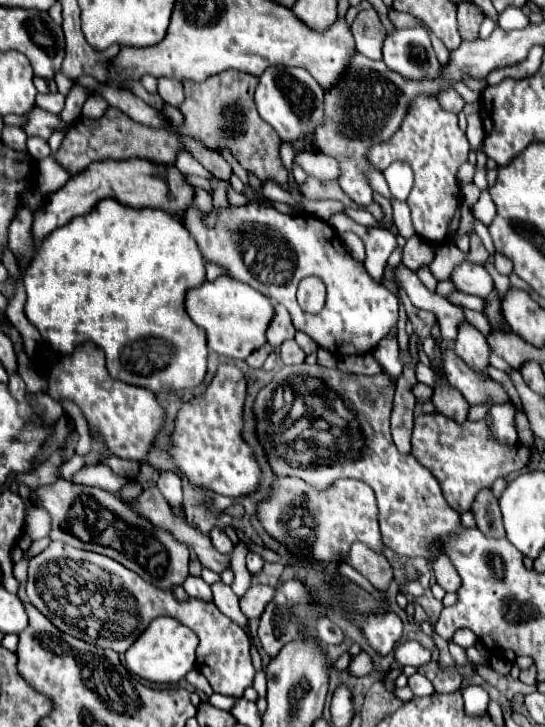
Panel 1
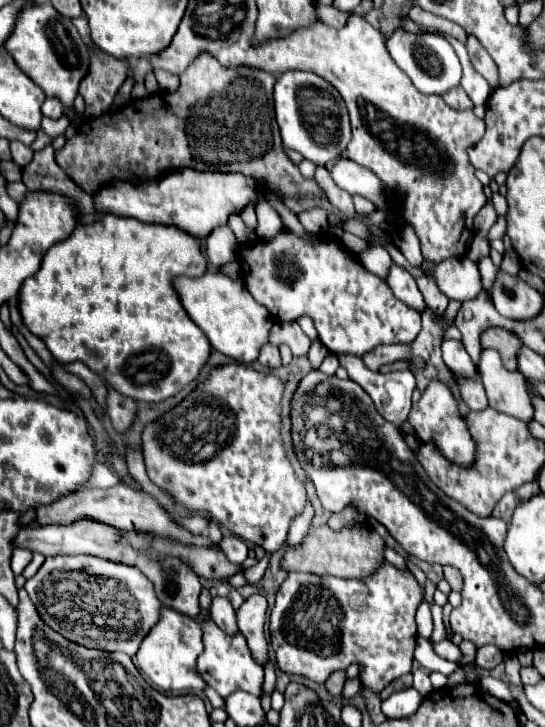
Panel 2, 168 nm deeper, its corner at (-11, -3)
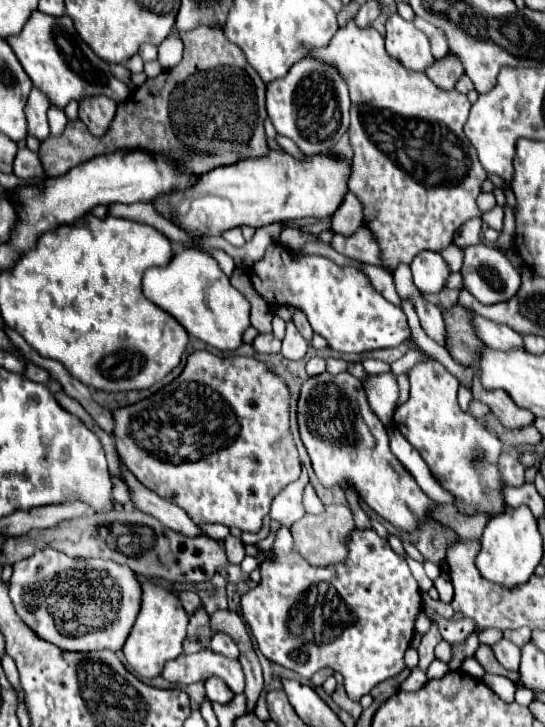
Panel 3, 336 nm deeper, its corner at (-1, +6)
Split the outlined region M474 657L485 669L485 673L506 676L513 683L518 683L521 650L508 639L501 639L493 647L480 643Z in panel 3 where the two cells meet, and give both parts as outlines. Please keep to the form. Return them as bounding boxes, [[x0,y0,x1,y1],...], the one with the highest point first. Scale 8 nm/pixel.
[[493,639,521,671],[474,643,518,683]]

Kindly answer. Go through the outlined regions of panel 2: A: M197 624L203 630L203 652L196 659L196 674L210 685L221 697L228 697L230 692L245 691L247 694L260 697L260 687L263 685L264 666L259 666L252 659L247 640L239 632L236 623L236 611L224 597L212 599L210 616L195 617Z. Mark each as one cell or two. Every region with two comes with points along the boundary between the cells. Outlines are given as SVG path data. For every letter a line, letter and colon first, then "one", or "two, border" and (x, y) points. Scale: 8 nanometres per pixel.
A: two, border (209, 616), (226, 634), (234, 635), (238, 632)

